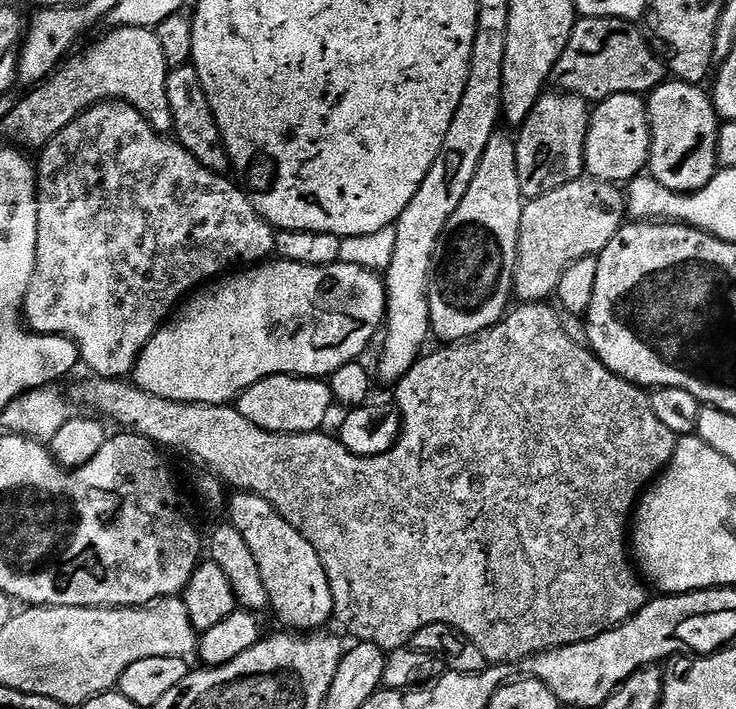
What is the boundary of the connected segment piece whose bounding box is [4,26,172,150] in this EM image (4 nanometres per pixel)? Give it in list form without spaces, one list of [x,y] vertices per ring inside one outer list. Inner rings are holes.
[[[113,27],[97,44],[92,44],[81,56],[73,55],[65,59],[64,63],[43,81],[39,86],[33,87],[8,113],[4,116],[4,132],[9,136],[9,141],[15,142],[21,149],[43,148],[52,141],[55,136],[70,122],[74,122],[83,112],[88,112],[96,104],[105,102],[123,102],[131,108],[137,108],[146,118],[146,122],[161,134],[172,132],[172,111],[170,110],[170,98],[166,94],[166,82],[168,81],[169,66],[166,62],[166,54],[162,54],[162,45],[158,43],[158,34],[150,28],[122,28]]]

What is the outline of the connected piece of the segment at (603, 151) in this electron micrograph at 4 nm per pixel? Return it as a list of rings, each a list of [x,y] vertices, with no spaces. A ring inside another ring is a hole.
[[[627,92],[599,101],[591,109],[592,120],[588,124],[584,167],[594,180],[631,182],[648,168],[648,151],[652,148],[652,125],[648,121],[648,106],[643,95]]]

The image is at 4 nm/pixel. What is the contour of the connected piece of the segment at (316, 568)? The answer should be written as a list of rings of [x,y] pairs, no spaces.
[[[237,491],[228,504],[227,519],[246,538],[246,543],[258,561],[258,571],[266,586],[268,606],[271,615],[276,615],[288,630],[299,630],[307,634],[325,627],[327,620],[333,619],[334,598],[330,594],[330,582],[326,570],[314,554],[314,546],[270,506],[261,496],[253,492]]]

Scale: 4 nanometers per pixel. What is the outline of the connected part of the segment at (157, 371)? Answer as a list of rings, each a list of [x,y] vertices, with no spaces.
[[[272,258],[267,262],[261,262],[249,267],[247,270],[236,270],[231,274],[225,274],[203,285],[199,290],[193,291],[187,297],[183,307],[171,319],[160,325],[160,329],[153,334],[150,342],[141,350],[134,369],[134,383],[136,387],[146,390],[158,398],[177,400],[180,404],[227,405],[229,402],[235,401],[240,393],[245,392],[250,386],[254,386],[259,380],[265,380],[267,376],[328,378],[331,377],[334,370],[361,359],[360,355],[371,346],[372,339],[375,336],[377,339],[378,333],[385,323],[385,310],[386,294],[384,293],[384,282],[377,273],[339,262],[319,268],[318,266],[302,266],[298,262]]]

